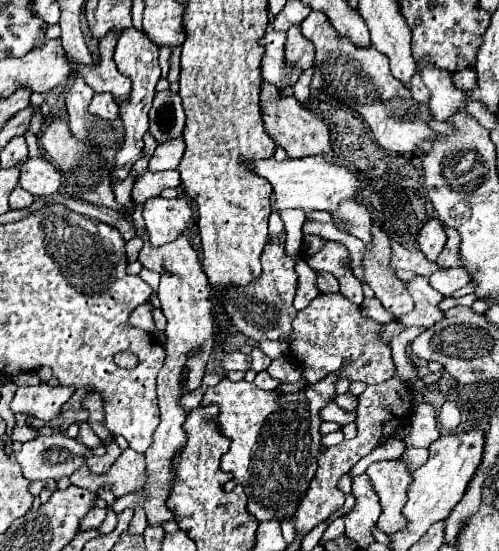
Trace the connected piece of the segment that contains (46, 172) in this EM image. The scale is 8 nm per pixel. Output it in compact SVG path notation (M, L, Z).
M28 158L20 166L20 186L34 196L50 196L58 192L62 182L56 166L42 158Z

